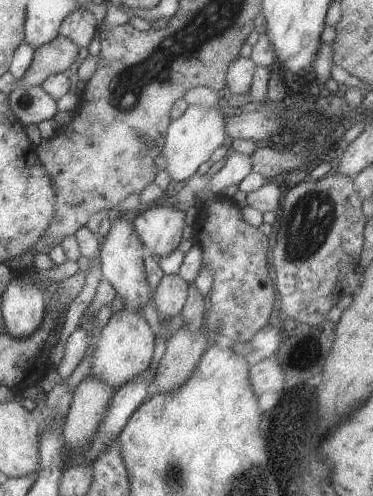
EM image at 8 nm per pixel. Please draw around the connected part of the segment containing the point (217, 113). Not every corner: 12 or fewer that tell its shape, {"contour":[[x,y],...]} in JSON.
{"contour":[[189,104],[161,154],[171,179],[197,173],[226,135],[224,107]]}

